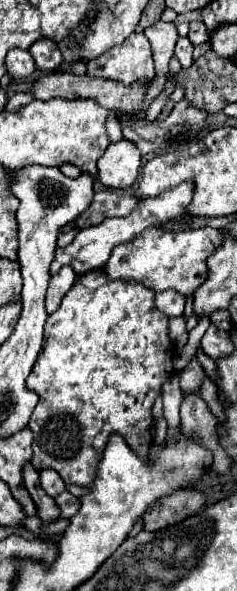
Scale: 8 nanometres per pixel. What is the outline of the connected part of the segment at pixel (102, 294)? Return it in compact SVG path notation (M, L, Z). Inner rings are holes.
M101 269L85 273L63 297L61 307L47 317L49 331L45 345L27 377L27 389L39 395L39 403L31 415L35 469L55 469L63 481L87 487L95 477L99 455L103 453L111 433L121 433L127 443L147 457L151 447L149 427L153 423L153 401L161 393L163 383L173 373L173 345L167 335L167 315L155 309L153 291L135 281L109 281Z

